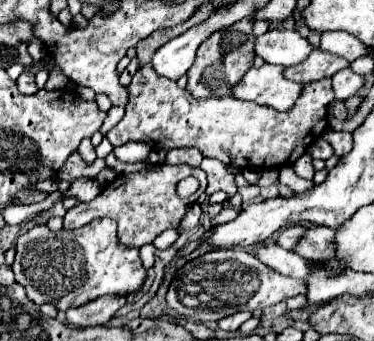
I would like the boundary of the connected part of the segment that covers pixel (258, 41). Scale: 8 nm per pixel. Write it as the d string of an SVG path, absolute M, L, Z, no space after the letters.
M271 28L255 38L255 54L267 64L295 66L303 62L313 46L297 32L285 28Z

